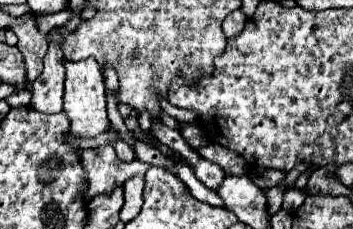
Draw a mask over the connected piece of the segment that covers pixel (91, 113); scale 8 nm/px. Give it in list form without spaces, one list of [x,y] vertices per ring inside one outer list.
[[[94,57],[82,61],[68,61],[62,59],[66,69],[66,93],[64,93],[64,111],[72,121],[72,133],[78,137],[94,137],[108,129],[110,121],[106,115],[106,93],[104,93],[104,79],[102,69]]]

